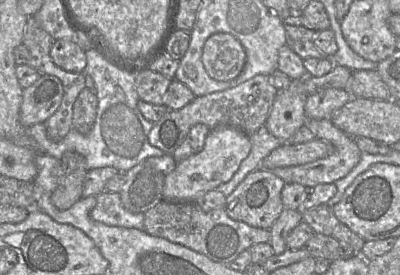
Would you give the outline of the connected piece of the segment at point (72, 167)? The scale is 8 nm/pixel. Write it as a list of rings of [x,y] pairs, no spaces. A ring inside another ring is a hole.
[[[67,151],[61,158],[62,177],[51,196],[53,205],[60,211],[73,206],[82,198],[83,184],[88,172],[85,158],[74,151]]]

